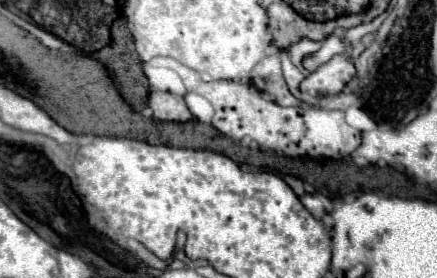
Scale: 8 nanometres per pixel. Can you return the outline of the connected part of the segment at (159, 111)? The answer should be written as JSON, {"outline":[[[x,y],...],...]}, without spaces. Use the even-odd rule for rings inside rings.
{"outline":[[[152,90],[148,96],[148,106],[152,108],[152,112],[158,120],[174,120],[174,122],[192,120],[192,114],[190,114],[184,98],[170,94],[170,92]]]}

